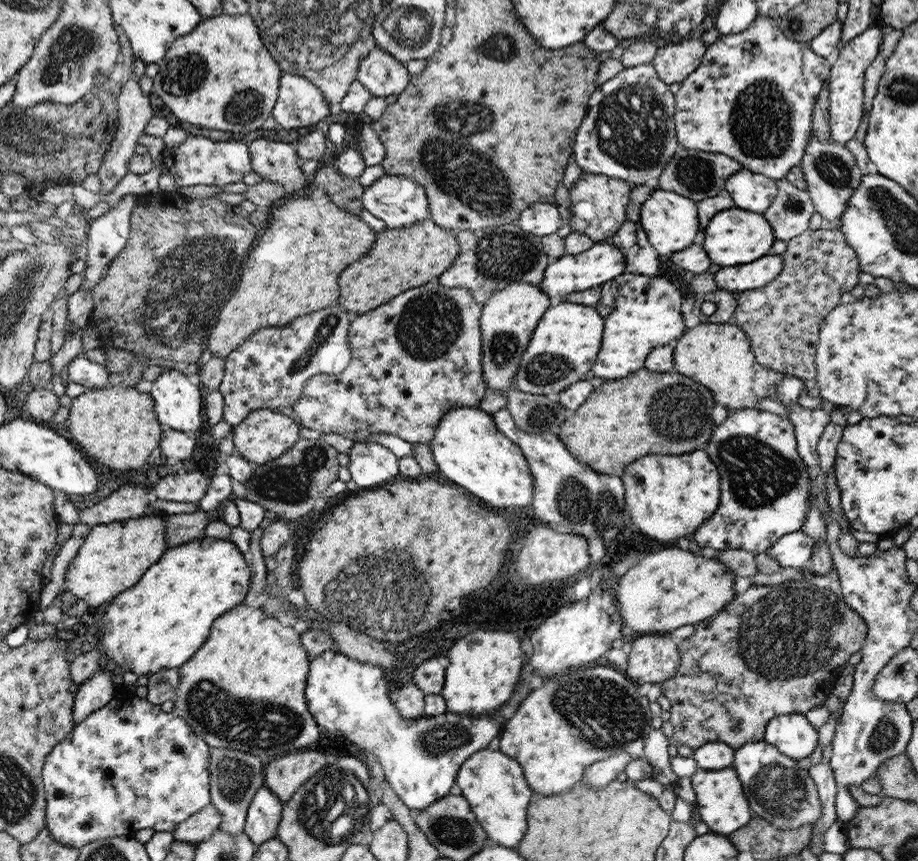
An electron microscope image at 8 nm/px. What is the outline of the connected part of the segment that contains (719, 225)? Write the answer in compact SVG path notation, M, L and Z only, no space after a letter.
M736 206L718 212L706 225L704 233L704 250L713 264L731 267L748 264L768 255L772 243L776 240L773 228L763 214L742 210Z

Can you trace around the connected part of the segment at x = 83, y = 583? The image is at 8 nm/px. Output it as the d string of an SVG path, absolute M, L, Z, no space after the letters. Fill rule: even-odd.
M152 512L137 519L92 526L90 534L68 567L64 590L81 598L91 609L118 597L143 578L144 570L159 562L166 550L166 532L167 526L162 516Z

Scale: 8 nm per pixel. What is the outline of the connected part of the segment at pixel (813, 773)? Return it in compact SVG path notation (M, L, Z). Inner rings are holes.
M823 758L820 764L810 767L809 770L809 775L818 788L820 806L822 808L821 817L815 823L814 833L816 834L824 834L834 824L834 821L838 819L835 811L837 788L832 774L830 766L824 762Z

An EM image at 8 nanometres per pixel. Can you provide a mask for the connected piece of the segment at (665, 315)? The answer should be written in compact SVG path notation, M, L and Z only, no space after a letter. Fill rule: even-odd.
M624 273L600 286L600 299L595 305L595 310L602 318L604 329L602 344L599 354L596 355L596 376L608 380L627 378L633 372L642 369L648 352L662 344L674 344L685 332L686 326L681 312L681 304L684 300L682 292L670 280L664 276L644 276L634 273Z

